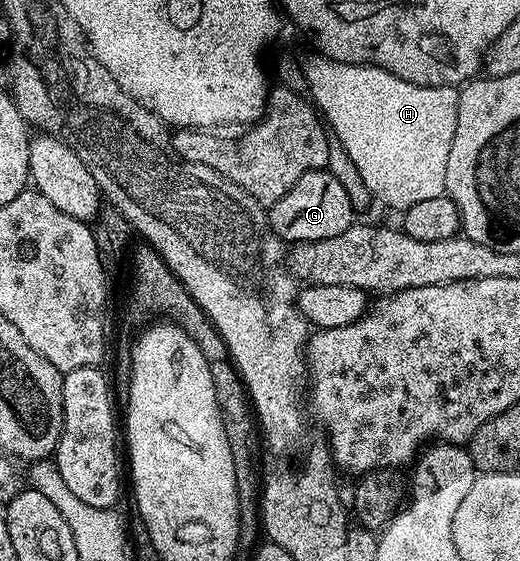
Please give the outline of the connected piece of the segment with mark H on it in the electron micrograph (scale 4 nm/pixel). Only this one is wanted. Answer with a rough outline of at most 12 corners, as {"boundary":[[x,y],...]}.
{"boundary":[[322,55],[306,92],[372,198],[444,196],[459,89]]}

